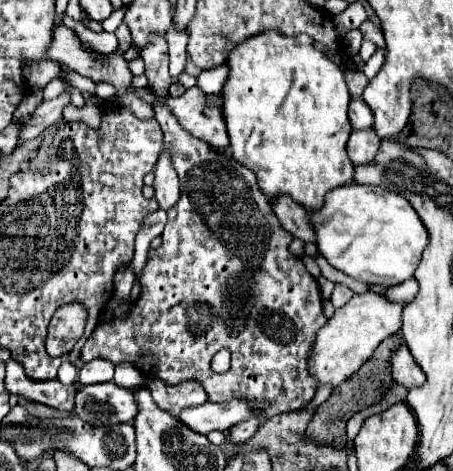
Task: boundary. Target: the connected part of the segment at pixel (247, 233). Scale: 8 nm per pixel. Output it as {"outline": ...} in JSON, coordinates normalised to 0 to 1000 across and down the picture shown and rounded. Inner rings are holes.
{"outline":[[[349,223],[349,227],[340,227],[340,240],[344,240],[344,257],[353,261],[358,282],[362,282],[362,316],[371,321],[371,329],[380,338],[380,355],[384,355],[389,372],[397,376],[397,423],[380,444],[371,444],[371,473],[358,495],[358,520],[349,529],[331,529],[322,580],[313,580],[313,597],[309,597],[309,605],[313,605],[309,635],[287,652],[278,677],[269,682],[269,694],[260,694],[260,677],[247,677],[238,690],[216,690],[208,699],[203,715],[185,728],[177,758],[181,758],[181,766],[203,766],[212,758],[230,758],[230,762],[243,762],[252,775],[260,775],[269,766],[287,766],[287,771],[305,775],[322,800],[353,800],[366,813],[442,805],[464,851],[494,856],[517,843],[543,843],[552,851],[570,851],[574,860],[587,860],[587,885],[614,881],[623,873],[667,868],[693,843],[693,817],[684,809],[684,796],[675,792],[675,758],[684,749],[693,707],[702,707],[702,699],[720,686],[720,673],[711,665],[711,626],[706,626],[698,592],[675,575],[662,546],[640,541],[636,516],[640,516],[645,499],[631,495],[623,486],[623,478],[614,473],[614,461],[605,461],[605,444],[600,444],[592,418],[570,401],[561,367],[552,359],[543,359],[539,350],[530,350],[525,342],[517,342],[517,333],[508,325],[468,321],[468,316],[459,316],[459,308],[450,299],[411,282],[393,265],[393,257],[384,257],[384,248],[375,244],[375,236],[366,227]],[[486,741],[503,741],[512,749],[512,779],[499,792],[472,792],[464,783],[464,766]]]}

